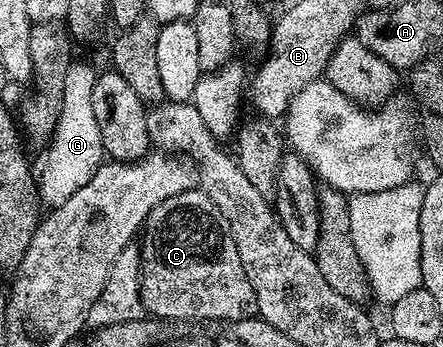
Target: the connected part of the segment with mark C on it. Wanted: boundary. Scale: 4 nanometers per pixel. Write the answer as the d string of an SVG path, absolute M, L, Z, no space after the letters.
M189 189L152 208L140 231L140 250L147 316L167 321L227 319L233 325L258 315L256 293L236 253L232 229L205 191Z

